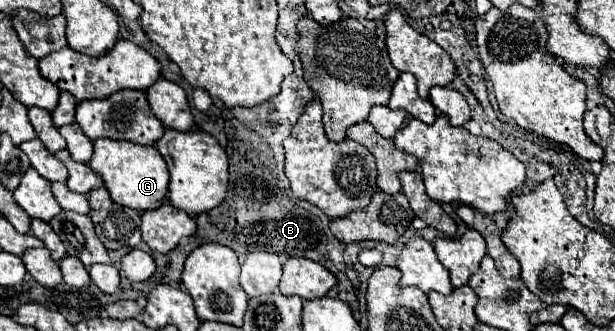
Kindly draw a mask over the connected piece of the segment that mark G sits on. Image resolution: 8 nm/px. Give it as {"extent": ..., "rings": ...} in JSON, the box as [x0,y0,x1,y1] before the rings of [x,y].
{"extent":[88,139,168,213],"rings":[[[98,139],[94,143],[94,155],[88,165],[98,177],[102,177],[112,201],[118,205],[142,213],[148,209],[158,209],[168,199],[168,169],[156,147],[144,147],[130,141]]]}

